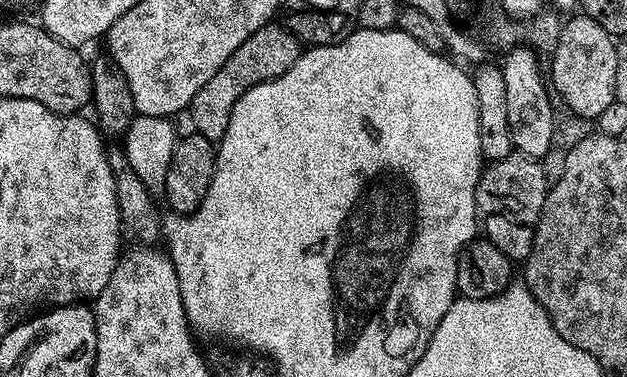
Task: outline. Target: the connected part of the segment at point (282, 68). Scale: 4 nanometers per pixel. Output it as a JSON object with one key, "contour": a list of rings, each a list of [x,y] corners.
{"contour":[[[269,24],[258,28],[258,32],[242,40],[242,44],[234,48],[226,64],[222,64],[222,68],[218,68],[218,72],[214,72],[214,76],[210,76],[210,80],[206,80],[202,88],[198,88],[190,107],[191,129],[202,135],[207,142],[219,143],[230,124],[234,104],[238,104],[243,94],[252,86],[282,76],[299,60],[302,45],[300,46],[299,40],[292,33],[293,31],[283,24]]]}

